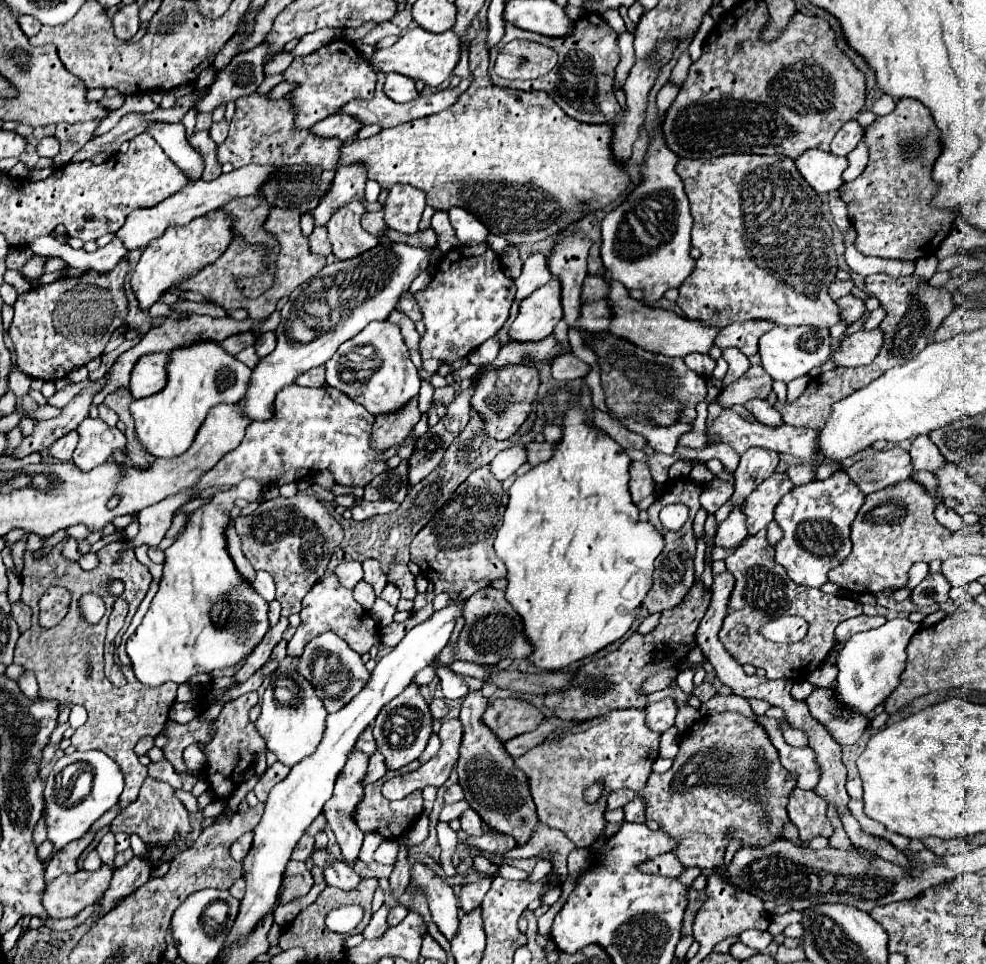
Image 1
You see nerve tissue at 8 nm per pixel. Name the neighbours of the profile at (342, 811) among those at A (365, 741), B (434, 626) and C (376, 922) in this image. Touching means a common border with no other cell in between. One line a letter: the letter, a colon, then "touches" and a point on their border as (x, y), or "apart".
A: touches (362, 751)
B: touches (336, 779)
C: apart

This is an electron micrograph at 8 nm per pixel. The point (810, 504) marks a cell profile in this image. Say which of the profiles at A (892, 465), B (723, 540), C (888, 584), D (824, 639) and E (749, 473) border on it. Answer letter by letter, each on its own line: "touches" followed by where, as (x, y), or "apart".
A: touches (855, 482)
B: apart
C: touches (850, 540)
D: touches (788, 574)
E: apart

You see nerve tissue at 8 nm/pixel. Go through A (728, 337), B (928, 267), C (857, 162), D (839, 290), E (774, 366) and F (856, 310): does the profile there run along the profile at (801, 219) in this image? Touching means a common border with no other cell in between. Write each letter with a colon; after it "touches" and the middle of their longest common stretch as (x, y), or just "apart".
A: touches (748, 320)
B: apart
C: apart
D: touches (828, 291)
E: touches (802, 325)
F: touches (838, 310)

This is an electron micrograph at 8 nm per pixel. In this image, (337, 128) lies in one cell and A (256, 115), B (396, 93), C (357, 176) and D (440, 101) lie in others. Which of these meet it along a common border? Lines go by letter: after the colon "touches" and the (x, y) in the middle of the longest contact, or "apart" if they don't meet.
A: touches (325, 136)
B: apart
C: apart
D: touches (352, 116)

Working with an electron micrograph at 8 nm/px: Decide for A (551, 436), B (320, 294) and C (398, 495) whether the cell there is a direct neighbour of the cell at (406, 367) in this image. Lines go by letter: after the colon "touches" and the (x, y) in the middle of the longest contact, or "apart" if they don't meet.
A: apart
B: touches (352, 337)
C: apart

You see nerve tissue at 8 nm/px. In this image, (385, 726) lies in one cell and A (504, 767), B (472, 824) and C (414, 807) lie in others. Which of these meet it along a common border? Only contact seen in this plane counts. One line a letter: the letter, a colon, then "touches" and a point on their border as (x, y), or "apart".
A: apart
B: apart
C: touches (403, 765)

